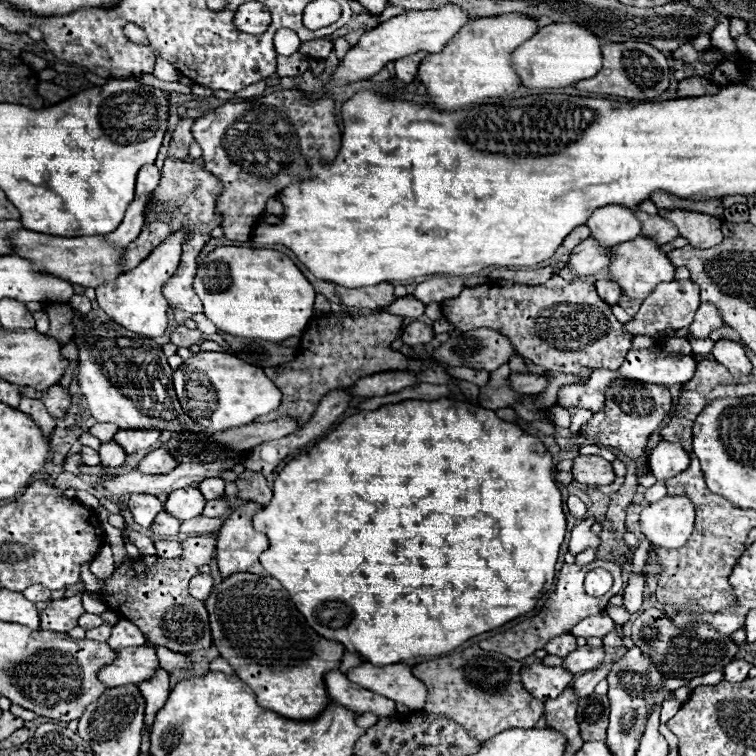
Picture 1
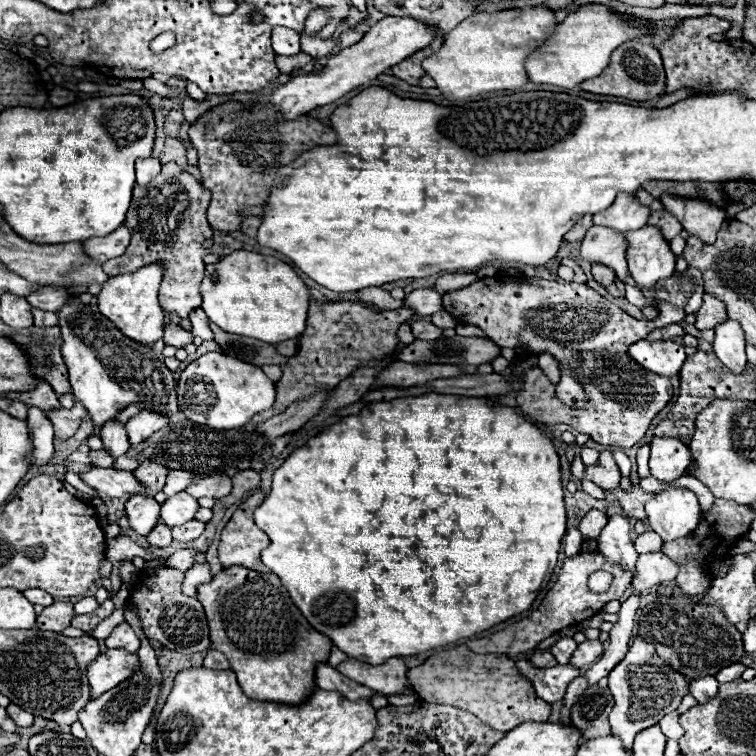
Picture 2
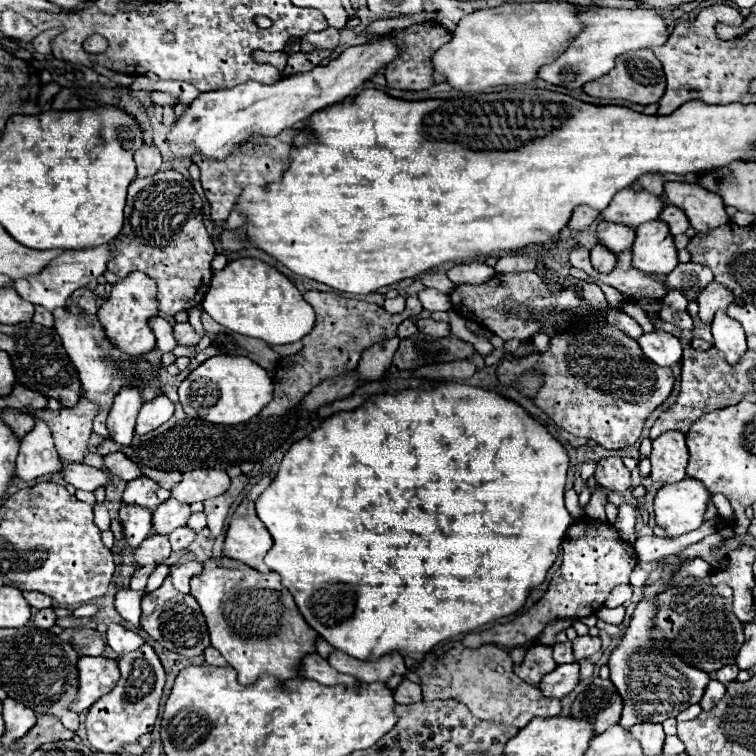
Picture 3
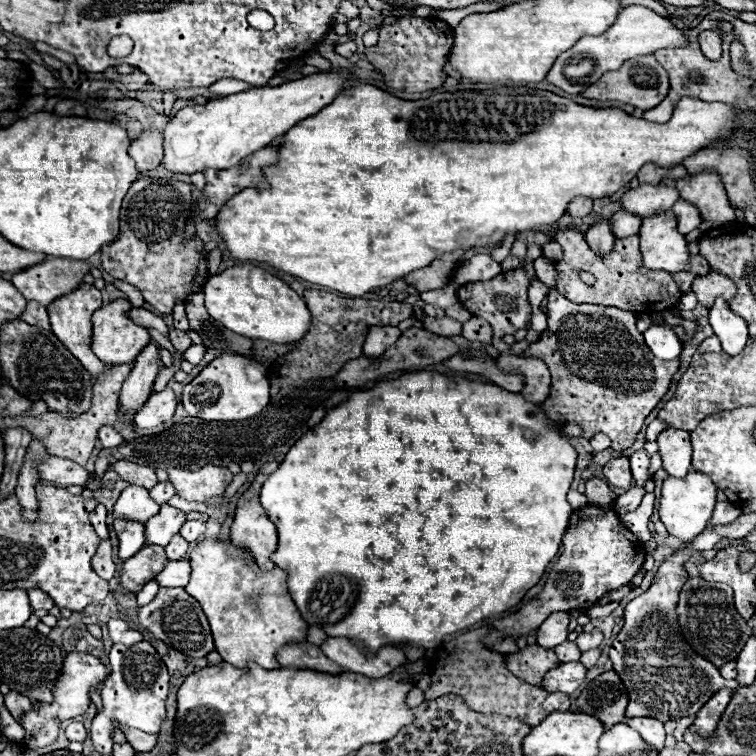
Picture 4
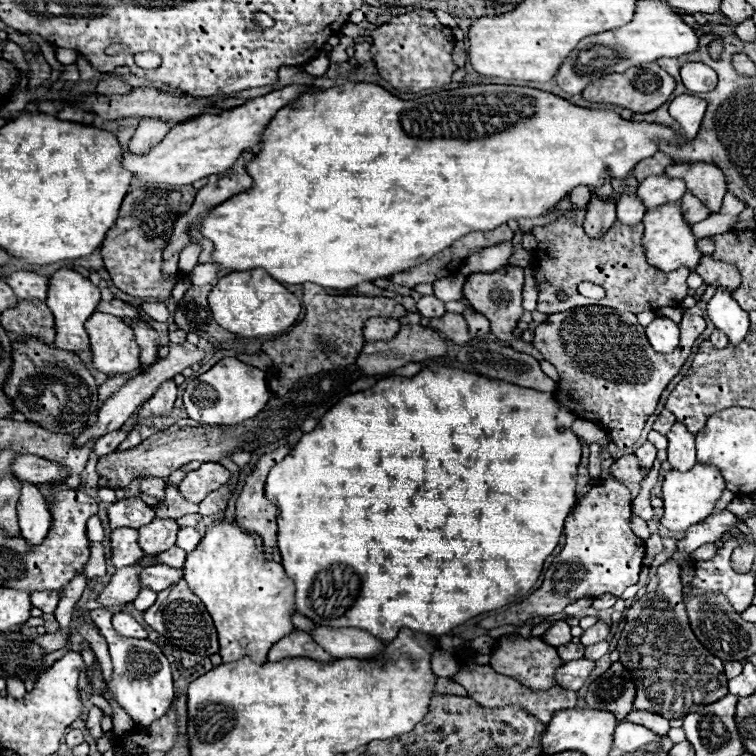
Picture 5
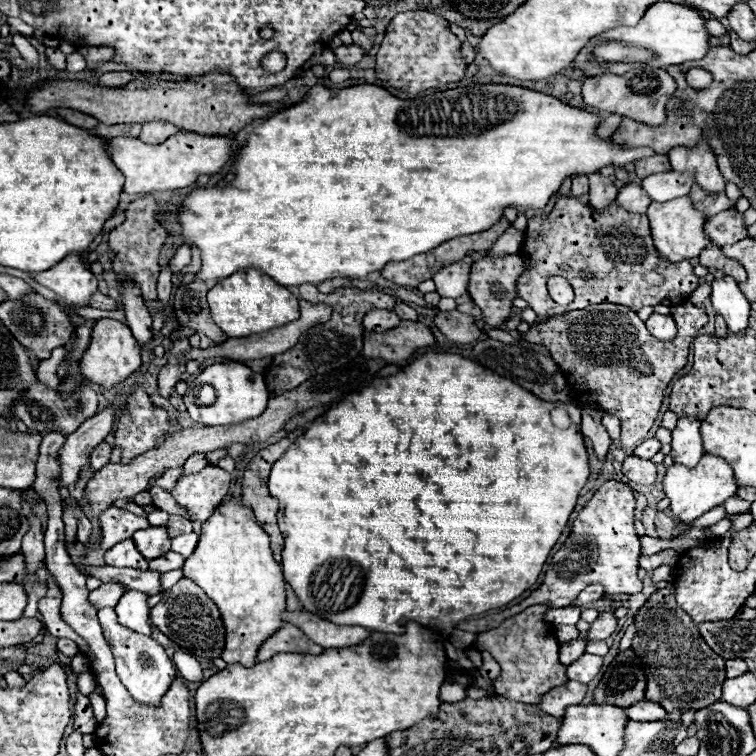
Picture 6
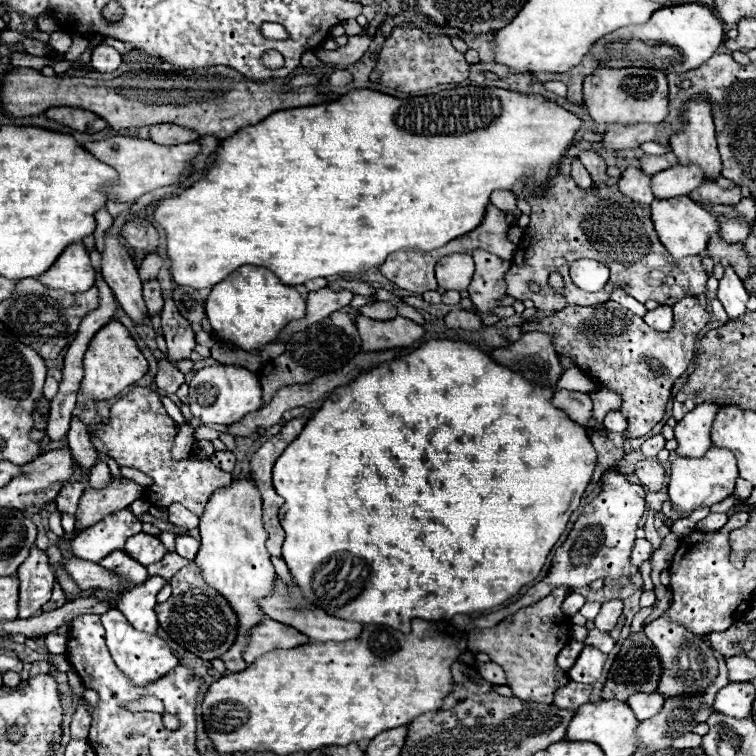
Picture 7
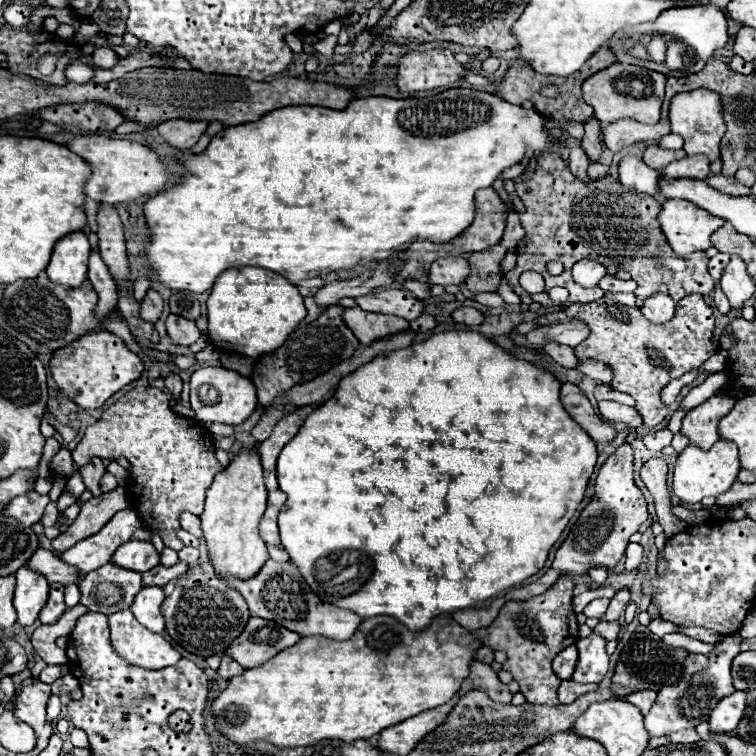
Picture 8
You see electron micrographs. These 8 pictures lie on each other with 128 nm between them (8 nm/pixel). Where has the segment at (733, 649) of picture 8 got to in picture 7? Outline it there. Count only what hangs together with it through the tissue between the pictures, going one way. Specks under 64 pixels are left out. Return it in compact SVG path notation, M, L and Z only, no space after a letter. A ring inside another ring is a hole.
M670 696L656 716L640 722L636 730L638 742L652 750L664 750L672 746L670 740L706 722L710 714L712 708L704 702L704 696Z

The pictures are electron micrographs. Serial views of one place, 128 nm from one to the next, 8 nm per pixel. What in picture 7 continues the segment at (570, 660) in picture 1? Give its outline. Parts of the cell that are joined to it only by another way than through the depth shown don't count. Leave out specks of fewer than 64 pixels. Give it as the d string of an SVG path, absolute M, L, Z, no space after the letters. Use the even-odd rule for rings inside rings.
M610 600L610 602L602 604L602 610L594 618L594 624L596 624L598 630L610 632L616 626L620 616L622 616L622 600Z

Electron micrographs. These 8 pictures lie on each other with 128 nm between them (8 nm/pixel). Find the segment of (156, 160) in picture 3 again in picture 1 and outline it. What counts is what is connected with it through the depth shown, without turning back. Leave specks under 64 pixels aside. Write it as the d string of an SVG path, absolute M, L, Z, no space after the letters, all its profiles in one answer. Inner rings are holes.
M146 164L138 170L138 178L136 178L136 194L150 194L160 182L160 170L156 168L156 164Z

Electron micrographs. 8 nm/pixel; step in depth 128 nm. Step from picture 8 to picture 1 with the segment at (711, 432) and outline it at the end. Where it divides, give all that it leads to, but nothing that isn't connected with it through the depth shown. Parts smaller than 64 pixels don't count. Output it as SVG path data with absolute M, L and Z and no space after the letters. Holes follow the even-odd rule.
M660 440L648 456L648 468L656 480L668 480L678 476L690 466L690 456L680 444Z

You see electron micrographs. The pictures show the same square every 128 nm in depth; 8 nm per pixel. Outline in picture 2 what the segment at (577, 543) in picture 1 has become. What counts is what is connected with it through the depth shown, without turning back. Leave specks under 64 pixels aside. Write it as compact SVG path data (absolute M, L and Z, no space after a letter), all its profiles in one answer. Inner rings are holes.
M592 508L592 510L586 512L586 516L582 518L582 522L580 522L578 528L580 528L580 532L582 532L584 538L598 538L598 534L606 526L606 522L608 522L608 516L604 512Z

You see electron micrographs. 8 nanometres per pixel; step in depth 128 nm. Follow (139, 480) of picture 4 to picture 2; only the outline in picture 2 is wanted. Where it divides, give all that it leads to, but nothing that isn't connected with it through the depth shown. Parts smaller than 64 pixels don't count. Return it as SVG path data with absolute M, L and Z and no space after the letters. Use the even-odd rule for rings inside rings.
M92 450L90 458L92 458L92 464L100 468L114 468L114 462L116 462L116 458L110 456L106 450Z

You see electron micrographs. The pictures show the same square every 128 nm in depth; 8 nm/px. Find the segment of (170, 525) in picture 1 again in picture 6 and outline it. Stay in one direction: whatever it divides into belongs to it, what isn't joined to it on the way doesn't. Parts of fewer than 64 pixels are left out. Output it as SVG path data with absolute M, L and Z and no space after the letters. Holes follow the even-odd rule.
M102 584L98 590L92 590L88 600L94 608L114 608L114 604L118 604L120 596L126 592L126 588L122 588L122 584Z

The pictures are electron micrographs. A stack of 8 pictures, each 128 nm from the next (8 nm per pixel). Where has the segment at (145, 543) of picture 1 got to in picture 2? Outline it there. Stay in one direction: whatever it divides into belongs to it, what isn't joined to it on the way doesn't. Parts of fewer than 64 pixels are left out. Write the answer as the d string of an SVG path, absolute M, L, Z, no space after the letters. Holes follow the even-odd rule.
M118 536L118 538L108 540L108 544L106 544L106 558L112 562L110 582L112 582L114 592L118 592L120 586L122 586L122 578L120 578L120 566L122 566L122 562L124 562L124 560L132 560L132 558L136 558L136 556L152 560L148 550L140 548L134 540L130 540L130 538L126 538L126 536Z

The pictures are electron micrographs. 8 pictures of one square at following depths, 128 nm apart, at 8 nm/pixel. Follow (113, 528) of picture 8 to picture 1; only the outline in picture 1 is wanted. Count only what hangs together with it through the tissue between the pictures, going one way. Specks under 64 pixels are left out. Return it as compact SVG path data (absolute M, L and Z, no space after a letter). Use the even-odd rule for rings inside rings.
M158 448L158 450L152 450L150 454L146 454L146 456L140 460L138 470L140 470L140 472L146 472L146 474L168 474L168 472L172 472L176 466L178 466L178 462L168 454L168 450Z

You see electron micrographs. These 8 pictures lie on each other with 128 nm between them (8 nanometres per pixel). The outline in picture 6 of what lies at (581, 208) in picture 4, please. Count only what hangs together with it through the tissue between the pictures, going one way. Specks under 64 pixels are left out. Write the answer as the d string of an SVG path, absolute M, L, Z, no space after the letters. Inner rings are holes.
M574 176L572 178L572 194L576 198L588 194L588 178L586 176Z

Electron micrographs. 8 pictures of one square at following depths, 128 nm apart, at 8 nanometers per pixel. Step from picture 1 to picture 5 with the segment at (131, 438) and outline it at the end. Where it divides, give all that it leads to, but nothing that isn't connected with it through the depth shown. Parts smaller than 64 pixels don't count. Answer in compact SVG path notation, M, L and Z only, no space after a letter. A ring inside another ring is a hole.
M166 380L160 384L160 388L154 392L154 396L140 408L140 418L162 418L174 408L176 400L176 384L174 380Z

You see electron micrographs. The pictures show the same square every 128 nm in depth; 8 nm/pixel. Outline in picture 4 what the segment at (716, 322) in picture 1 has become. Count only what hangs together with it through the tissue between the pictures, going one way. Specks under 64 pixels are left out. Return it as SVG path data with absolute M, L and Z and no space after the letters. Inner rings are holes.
M710 270L708 274L698 276L692 282L692 292L696 294L698 302L702 302L704 306L710 308L710 304L714 304L714 300L718 296L722 296L726 300L732 300L734 294L736 294L736 284L728 276L724 276L722 272Z

